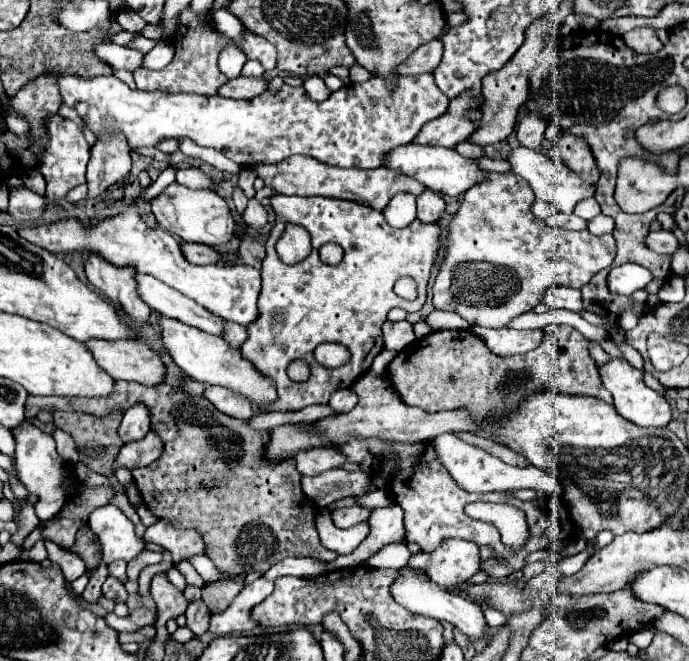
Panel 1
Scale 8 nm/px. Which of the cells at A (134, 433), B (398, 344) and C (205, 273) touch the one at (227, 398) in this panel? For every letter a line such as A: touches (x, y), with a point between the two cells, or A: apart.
A: apart
B: apart
C: apart

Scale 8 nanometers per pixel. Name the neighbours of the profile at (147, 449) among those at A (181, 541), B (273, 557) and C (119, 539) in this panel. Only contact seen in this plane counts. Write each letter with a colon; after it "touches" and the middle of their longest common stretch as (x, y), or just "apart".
A: apart
B: touches (159, 455)
C: apart

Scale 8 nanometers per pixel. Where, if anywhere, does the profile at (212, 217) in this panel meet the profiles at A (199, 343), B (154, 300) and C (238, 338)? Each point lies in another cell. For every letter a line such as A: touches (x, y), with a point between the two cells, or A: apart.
A: apart
B: apart
C: apart

